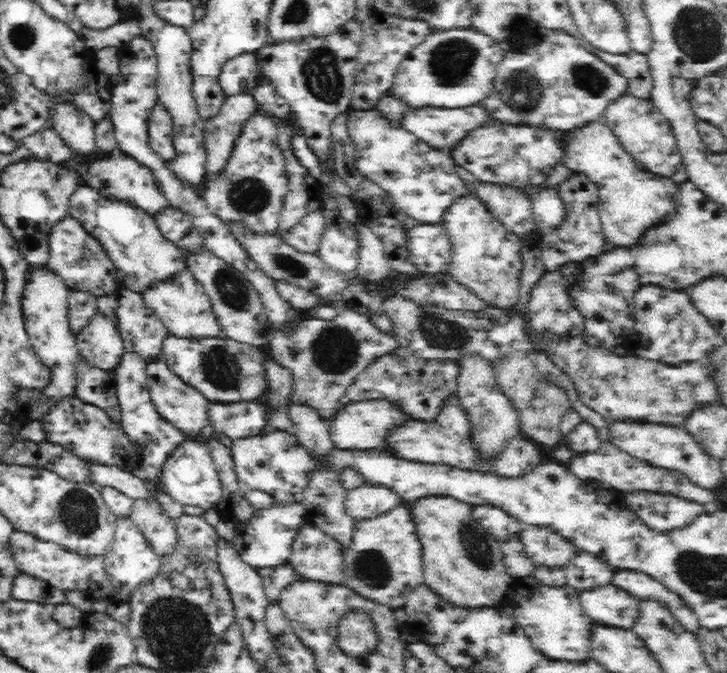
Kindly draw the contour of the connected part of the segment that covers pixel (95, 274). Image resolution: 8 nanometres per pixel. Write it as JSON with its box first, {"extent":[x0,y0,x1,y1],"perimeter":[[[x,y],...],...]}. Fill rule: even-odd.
{"extent":[47,215,122,298],"perimeter":[[[68,215],[55,224],[49,234],[49,243],[50,258],[47,268],[54,271],[70,289],[88,291],[98,298],[114,294],[122,288],[108,249],[76,217]]]}

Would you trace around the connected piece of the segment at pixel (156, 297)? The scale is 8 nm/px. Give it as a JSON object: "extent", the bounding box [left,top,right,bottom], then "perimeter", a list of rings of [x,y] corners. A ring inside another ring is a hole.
{"extent":[142,271,226,338],"perimeter":[[[190,271],[182,272],[167,282],[156,284],[155,288],[150,288],[142,296],[149,308],[152,308],[160,321],[167,326],[170,334],[178,337],[226,338],[223,324],[216,315],[210,295],[204,291],[204,287]]]}

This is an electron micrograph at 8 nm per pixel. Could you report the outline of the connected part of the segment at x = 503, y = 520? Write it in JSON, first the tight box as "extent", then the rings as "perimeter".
{"extent":[469,505,529,540],"perimeter":[[[469,505],[469,513],[476,524],[495,535],[498,540],[506,540],[511,532],[523,531],[529,527],[492,505]]]}

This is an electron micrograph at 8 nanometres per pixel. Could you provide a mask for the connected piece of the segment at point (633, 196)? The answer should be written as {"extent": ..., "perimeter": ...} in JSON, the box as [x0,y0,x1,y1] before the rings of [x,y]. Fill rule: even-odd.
{"extent":[562,124,680,248],"perimeter":[[[588,124],[580,136],[572,136],[562,165],[585,174],[598,187],[599,213],[606,242],[617,248],[634,248],[652,228],[668,222],[680,208],[680,181],[673,175],[658,175],[626,151],[608,128]]]}

